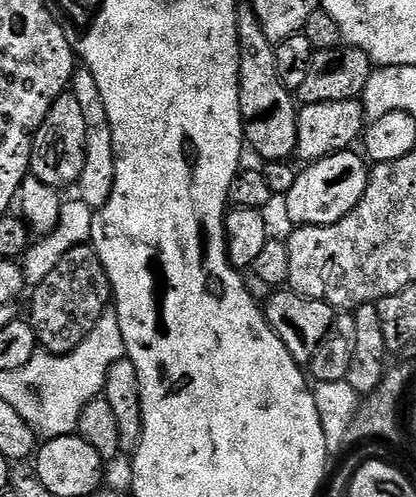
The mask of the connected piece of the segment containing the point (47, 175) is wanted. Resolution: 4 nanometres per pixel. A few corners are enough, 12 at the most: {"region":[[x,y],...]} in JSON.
{"region":[[71,92],[33,135],[42,187],[80,183],[87,126]]}

